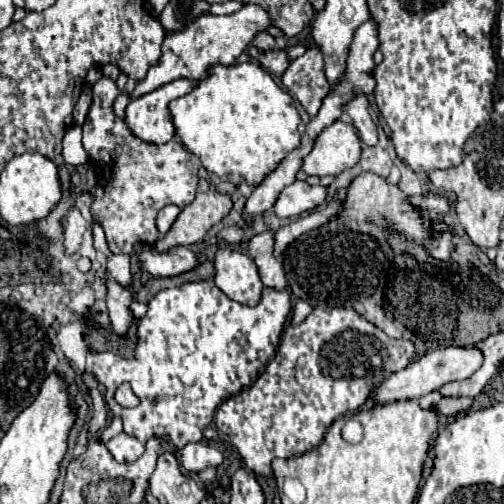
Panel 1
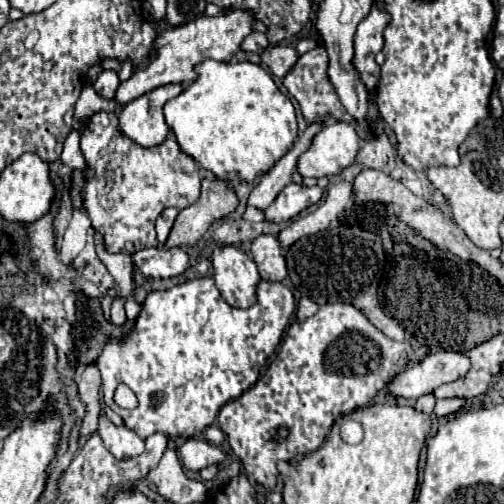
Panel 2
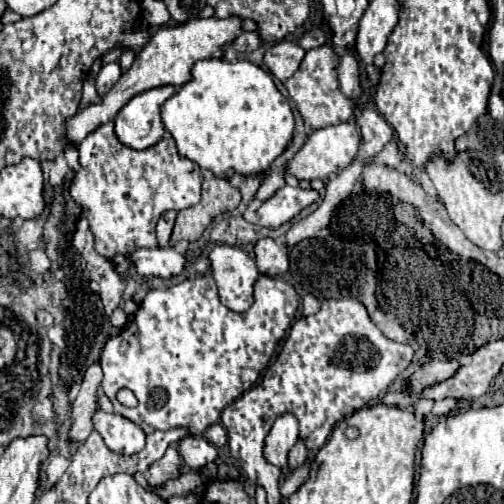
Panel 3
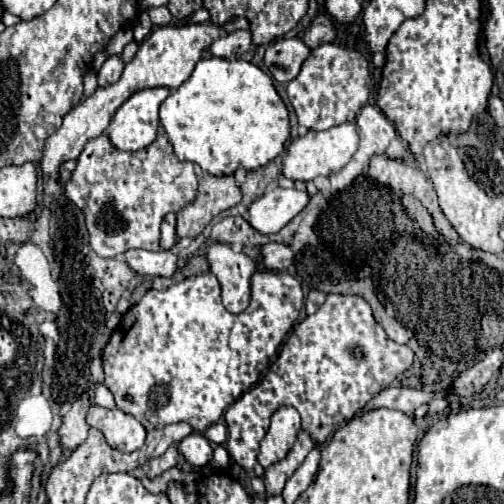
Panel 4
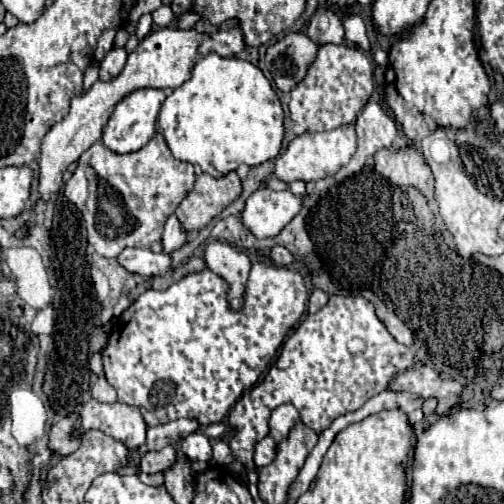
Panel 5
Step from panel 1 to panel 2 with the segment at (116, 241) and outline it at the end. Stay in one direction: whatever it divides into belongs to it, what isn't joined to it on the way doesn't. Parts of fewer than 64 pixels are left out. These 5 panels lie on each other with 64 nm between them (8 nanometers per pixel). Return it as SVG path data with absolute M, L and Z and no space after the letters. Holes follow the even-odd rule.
M102 70L102 74L98 76L98 80L96 80L92 86L94 86L94 90L96 90L100 96L112 98L114 92L116 92L116 88L118 88L118 84L120 84L118 72L114 72L114 70ZM96 112L80 138L86 160L82 200L92 228L102 234L106 252L134 254L140 248L158 246L154 222L164 208L186 208L200 198L200 174L196 162L180 152L170 134L162 144L142 148L120 134L116 114Z

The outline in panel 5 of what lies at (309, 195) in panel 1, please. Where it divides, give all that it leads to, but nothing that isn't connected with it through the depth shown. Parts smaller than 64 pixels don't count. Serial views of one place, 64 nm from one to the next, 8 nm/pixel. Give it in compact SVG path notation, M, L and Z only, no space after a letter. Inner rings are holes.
M260 188L244 204L240 214L242 224L256 238L272 238L276 236L302 208L302 198L284 192L274 192L268 188Z

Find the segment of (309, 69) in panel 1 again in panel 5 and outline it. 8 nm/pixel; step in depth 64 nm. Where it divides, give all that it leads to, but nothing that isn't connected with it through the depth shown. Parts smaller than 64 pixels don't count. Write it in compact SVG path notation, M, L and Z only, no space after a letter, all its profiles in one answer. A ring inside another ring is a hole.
M336 44L320 46L308 76L290 92L290 118L308 132L326 132L344 124L352 124L374 92L372 60L356 50Z

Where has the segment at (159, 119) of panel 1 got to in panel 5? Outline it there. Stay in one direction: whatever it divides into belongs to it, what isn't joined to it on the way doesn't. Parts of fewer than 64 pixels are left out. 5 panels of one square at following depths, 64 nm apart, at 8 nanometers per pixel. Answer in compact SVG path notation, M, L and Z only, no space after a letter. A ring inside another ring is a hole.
M142 88L142 90L134 90L132 94L124 96L116 104L110 120L106 122L100 142L108 150L118 152L118 154L130 154L130 152L140 150L144 144L148 144L148 140L156 132L156 116L158 116L158 110L160 110L160 104L164 102L164 98L166 98L166 94L156 88Z

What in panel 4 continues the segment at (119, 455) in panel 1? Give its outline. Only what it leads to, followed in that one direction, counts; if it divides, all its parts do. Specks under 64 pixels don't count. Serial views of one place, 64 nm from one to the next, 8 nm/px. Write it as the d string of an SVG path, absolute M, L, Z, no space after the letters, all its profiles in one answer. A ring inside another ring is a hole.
M92 404L88 408L86 422L88 426L98 428L106 436L108 444L122 452L134 452L144 446L146 440L144 426L134 416L128 416L128 412L120 408L108 410Z

